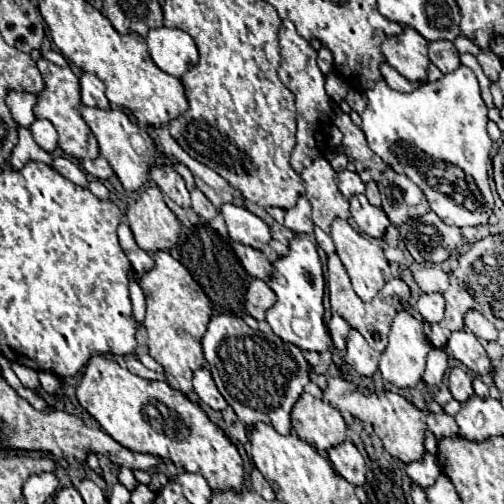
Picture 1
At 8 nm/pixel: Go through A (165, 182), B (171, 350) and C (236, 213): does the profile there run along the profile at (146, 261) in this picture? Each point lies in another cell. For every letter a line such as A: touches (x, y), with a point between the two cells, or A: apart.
A: apart
B: touches (149, 269)
C: apart

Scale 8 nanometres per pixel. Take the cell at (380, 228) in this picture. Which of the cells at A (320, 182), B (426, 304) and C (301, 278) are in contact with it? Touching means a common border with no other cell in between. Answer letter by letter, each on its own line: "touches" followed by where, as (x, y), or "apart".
A: touches (349, 209)
B: apart
C: apart

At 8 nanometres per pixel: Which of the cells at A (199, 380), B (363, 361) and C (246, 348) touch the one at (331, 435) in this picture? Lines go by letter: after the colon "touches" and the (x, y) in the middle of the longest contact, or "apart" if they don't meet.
A: apart
B: apart
C: touches (290, 412)

